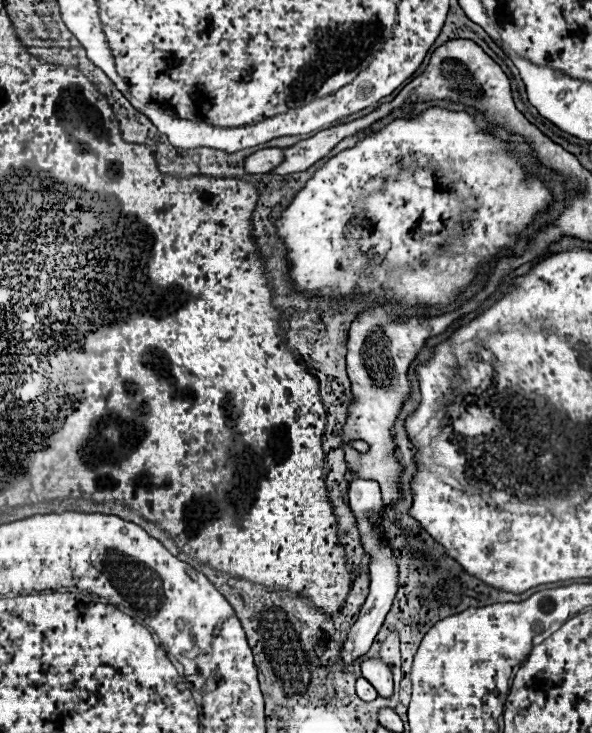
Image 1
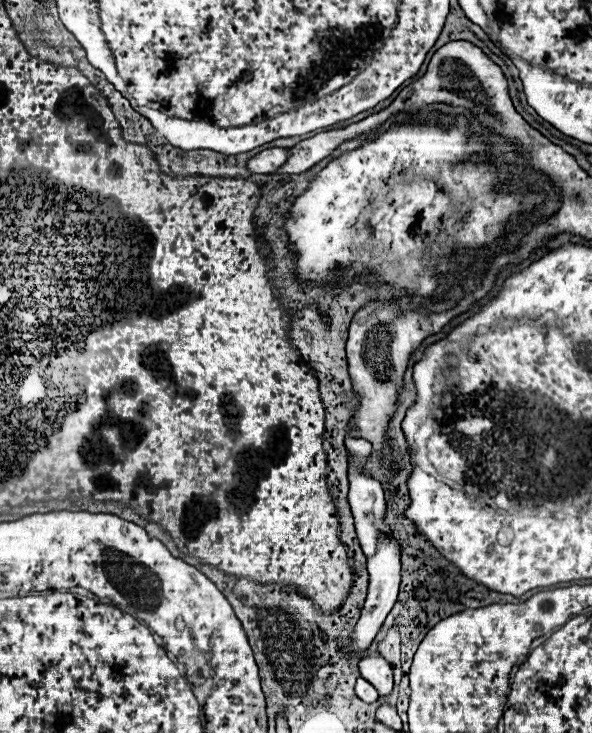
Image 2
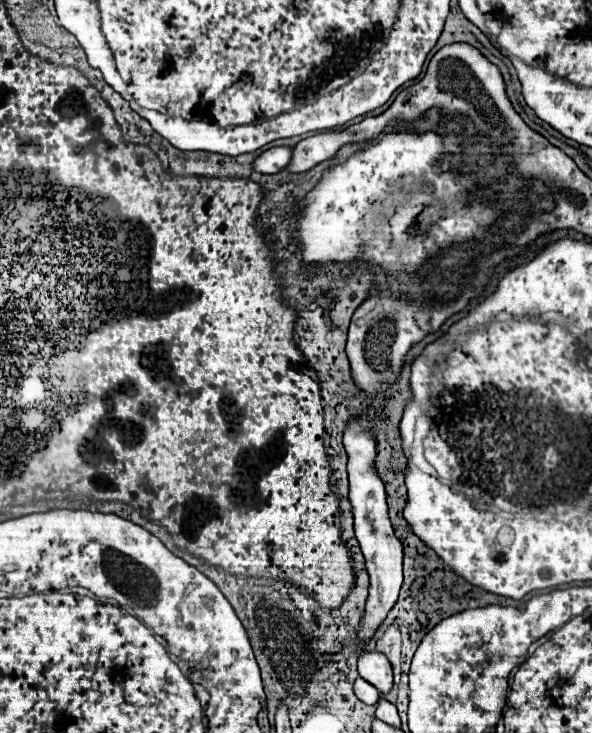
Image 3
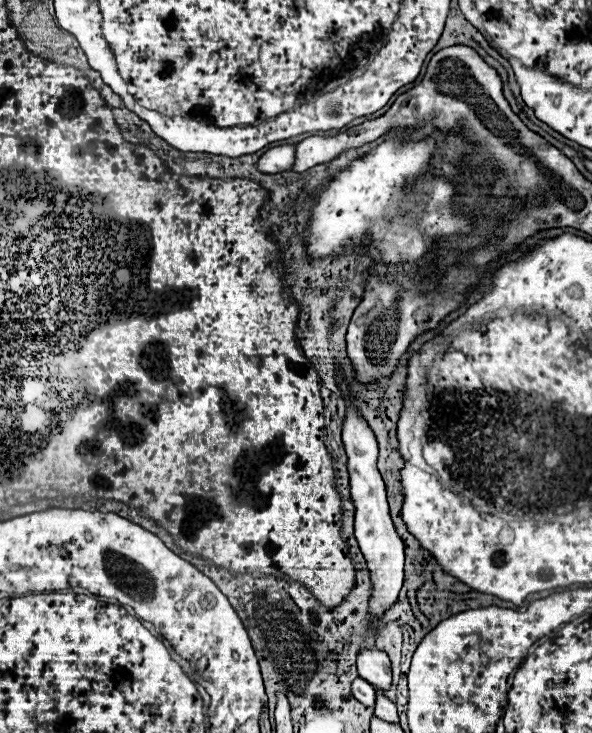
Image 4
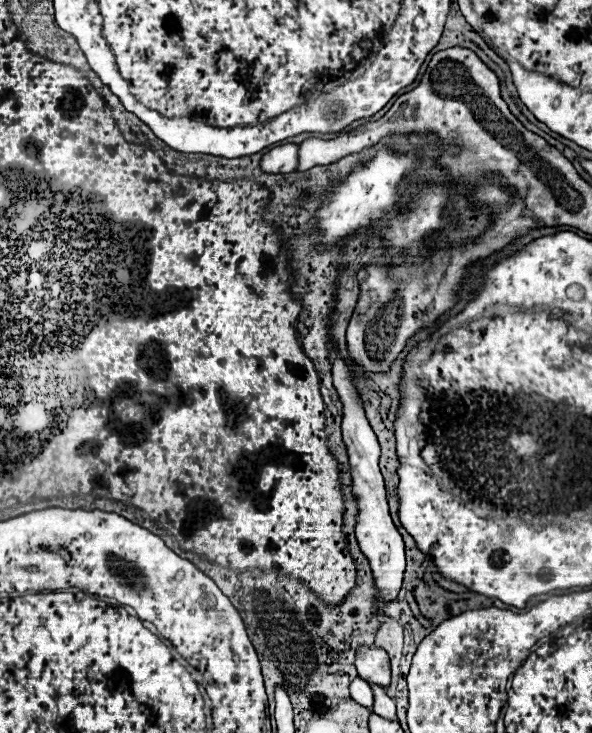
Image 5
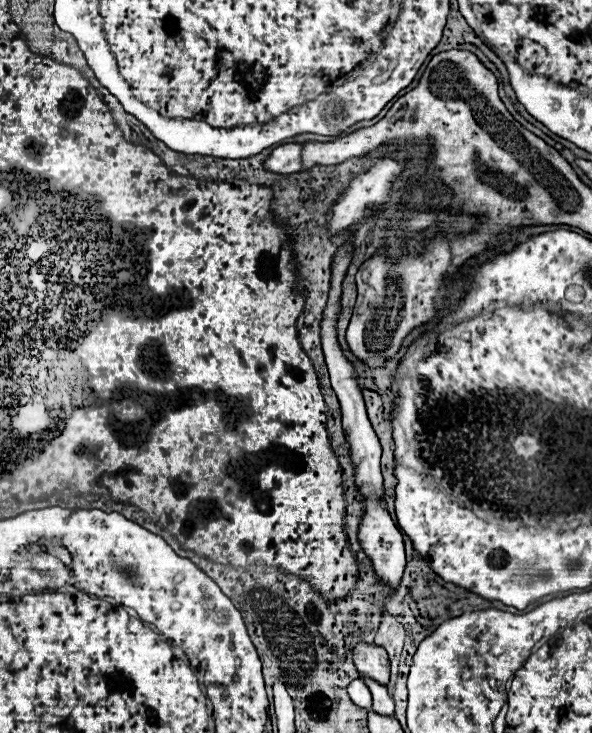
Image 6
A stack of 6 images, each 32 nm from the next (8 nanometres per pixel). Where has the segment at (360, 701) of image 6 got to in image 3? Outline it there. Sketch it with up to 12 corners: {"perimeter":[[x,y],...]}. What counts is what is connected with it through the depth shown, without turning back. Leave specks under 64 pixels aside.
{"perimeter":[[364,678],[354,682],[354,694],[364,704],[376,704],[378,690]]}

